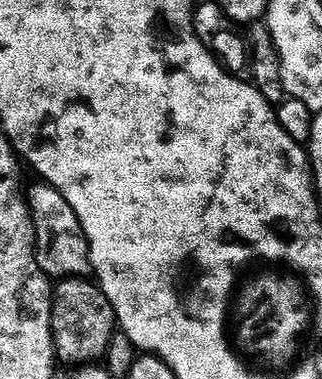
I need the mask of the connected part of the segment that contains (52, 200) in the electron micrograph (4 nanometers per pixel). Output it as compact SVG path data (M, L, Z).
M37 183L32 185L31 188L29 185L25 189L24 195L26 204L30 208L30 217L34 223L34 253L36 254L36 262L40 266L40 270L44 270L44 274L51 278L86 276L90 272L90 251L88 250L86 235L72 210L72 206L68 206L68 202L64 202L64 198L54 189L53 184Z

